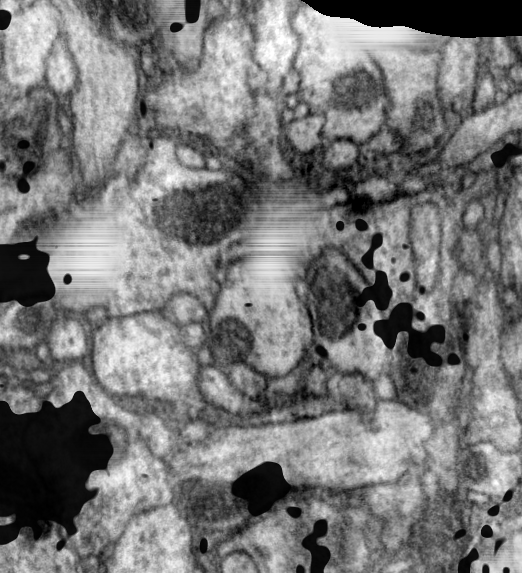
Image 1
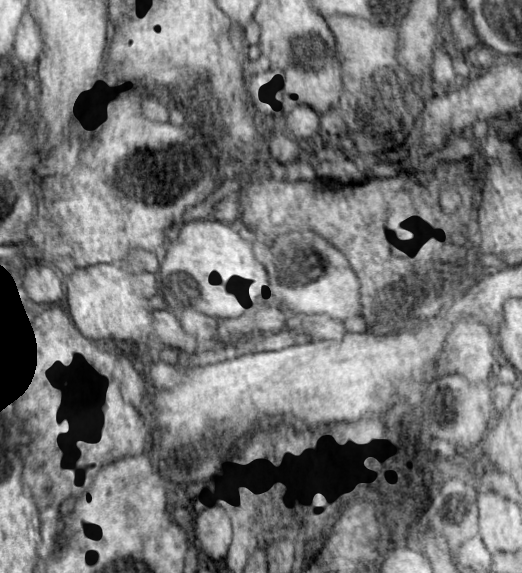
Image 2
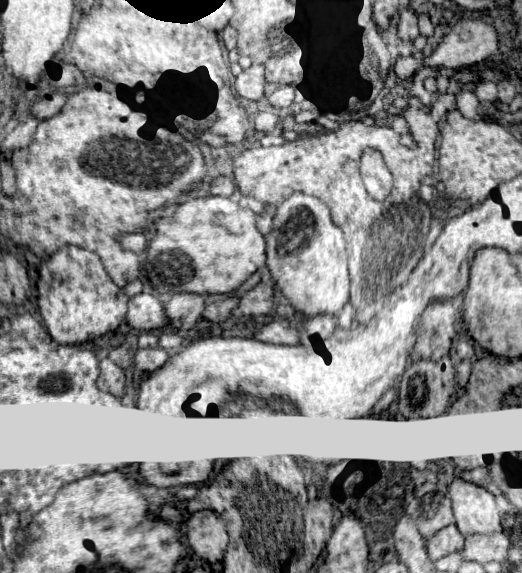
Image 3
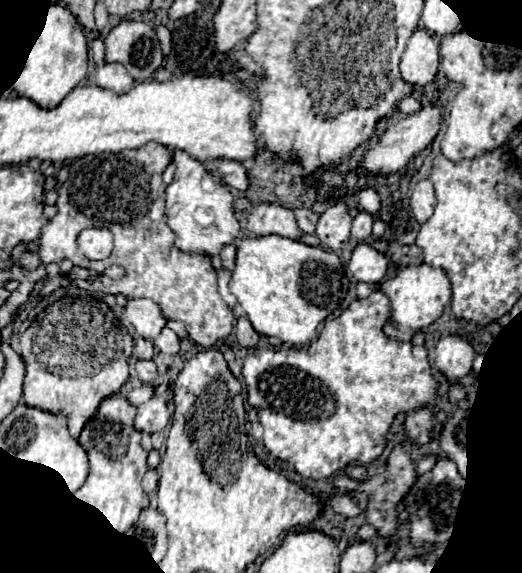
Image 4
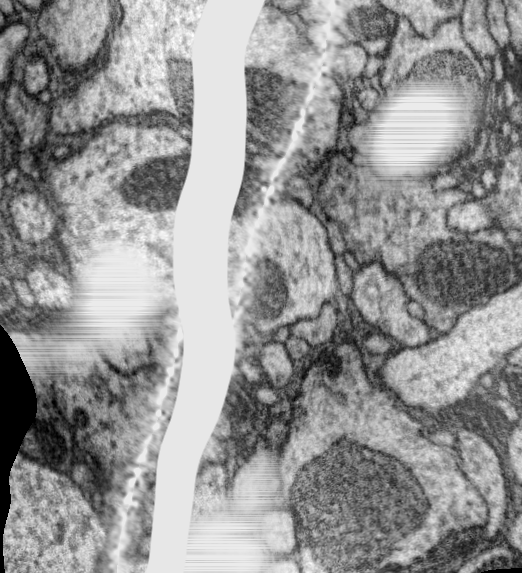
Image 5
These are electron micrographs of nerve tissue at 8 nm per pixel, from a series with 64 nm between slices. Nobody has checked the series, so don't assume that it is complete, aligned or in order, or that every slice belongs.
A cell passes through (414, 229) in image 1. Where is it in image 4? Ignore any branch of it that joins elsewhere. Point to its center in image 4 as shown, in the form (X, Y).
(95, 242)

